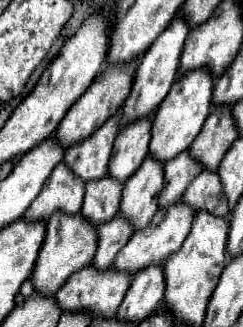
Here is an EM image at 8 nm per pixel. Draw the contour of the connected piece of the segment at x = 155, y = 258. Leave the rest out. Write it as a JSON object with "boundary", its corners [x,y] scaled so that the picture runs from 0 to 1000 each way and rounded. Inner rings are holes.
{"boundary":[[[745,612],[728,624],[712,624],[712,636],[679,636],[679,648],[663,648],[663,636],[654,636],[646,661],[630,661],[630,685],[613,685],[613,697],[597,697],[597,709],[556,709],[531,728],[531,740],[514,746],[514,758],[498,758],[498,771],[473,789],[473,820],[556,838],[621,807],[671,807],[704,783],[704,771],[720,771],[770,728],[794,667],[802,667],[794,636],[745,624]]]}

